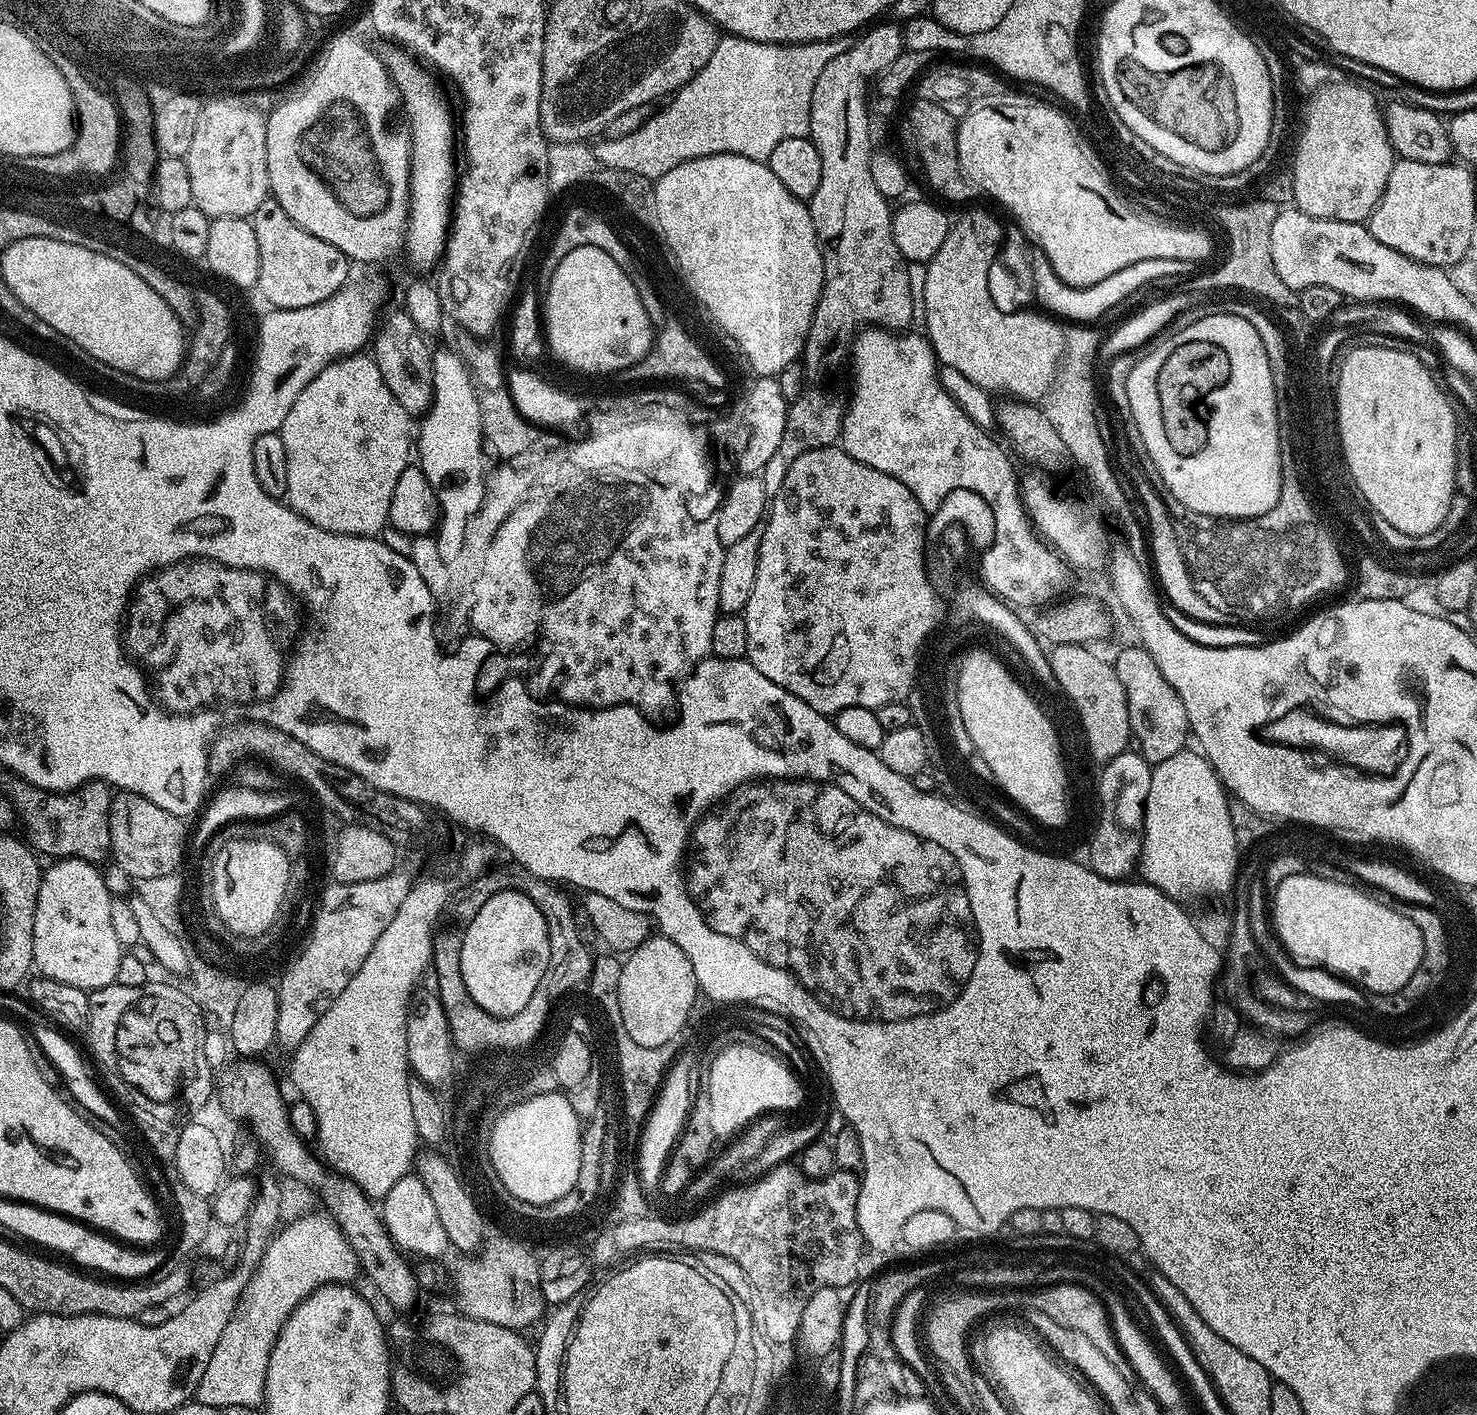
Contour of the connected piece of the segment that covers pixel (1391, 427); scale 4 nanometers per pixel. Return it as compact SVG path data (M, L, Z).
M1353 347L1354 350L1340 364L1340 376L1335 377L1337 384L1337 393L1340 397L1342 421L1342 439L1348 443L1348 461L1354 465L1356 472L1356 480L1362 481L1364 493L1373 500L1373 504L1377 504L1380 512L1384 512L1388 516L1388 520L1393 520L1396 528L1404 528L1405 530L1413 530L1420 532L1422 535L1428 535L1438 527L1442 526L1443 520L1447 516L1447 512L1451 509L1452 497L1457 495L1458 477L1456 473L1456 452L1455 438L1458 435L1456 429L1456 412L1452 409L1449 393L1443 387L1432 388L1431 371L1425 371L1423 365L1417 363L1413 356L1401 354L1398 350L1378 349L1378 348L1361 348Z

